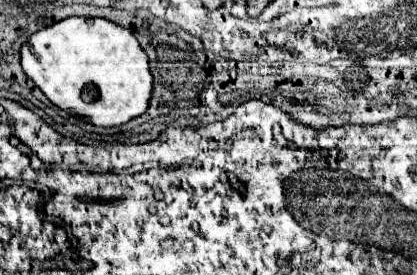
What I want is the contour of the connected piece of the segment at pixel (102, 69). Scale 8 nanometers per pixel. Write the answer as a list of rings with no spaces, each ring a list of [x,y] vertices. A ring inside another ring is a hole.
[[[68,17],[34,33],[22,47],[22,67],[56,107],[72,111],[96,127],[116,127],[144,115],[152,97],[152,73],[146,53],[126,27],[114,25],[106,19]]]

